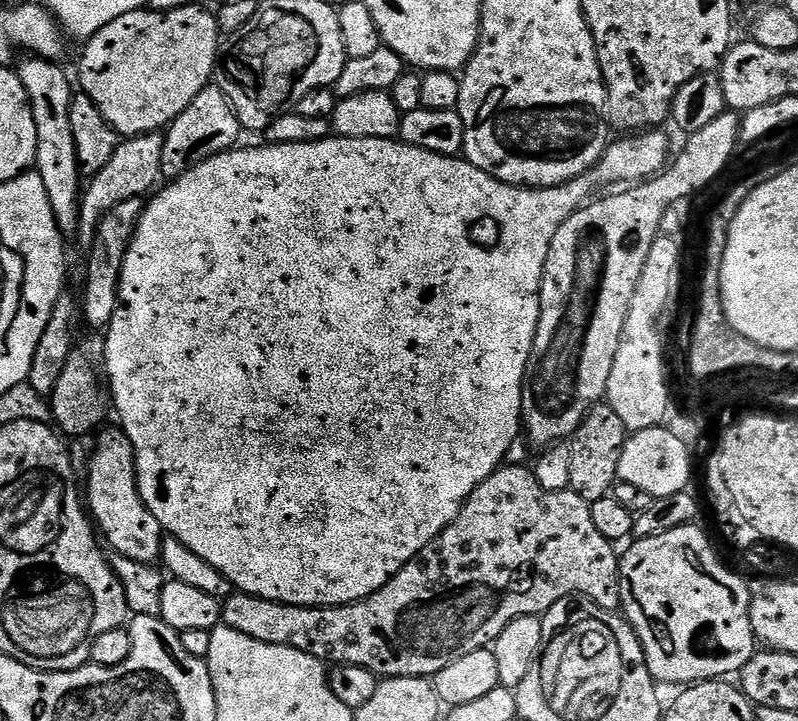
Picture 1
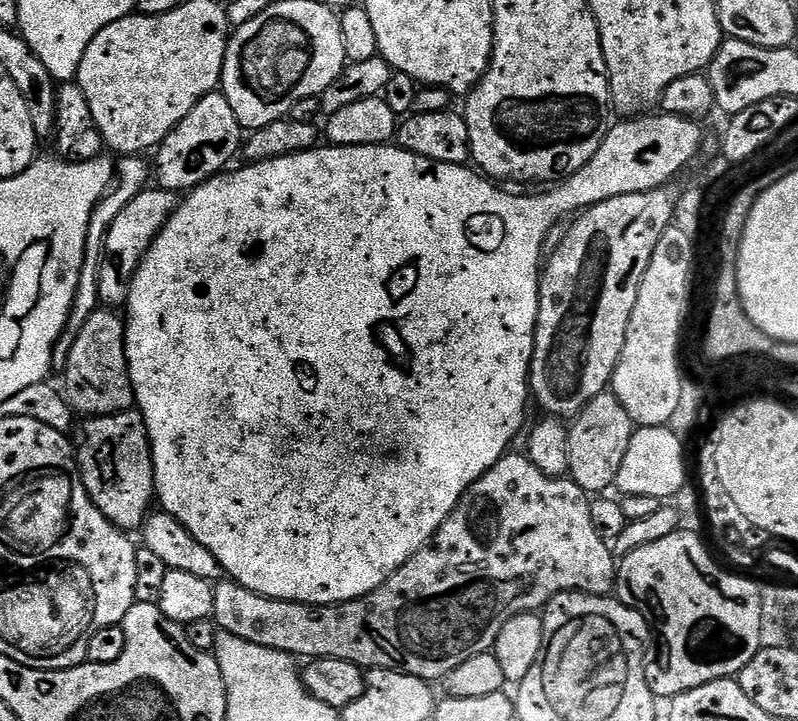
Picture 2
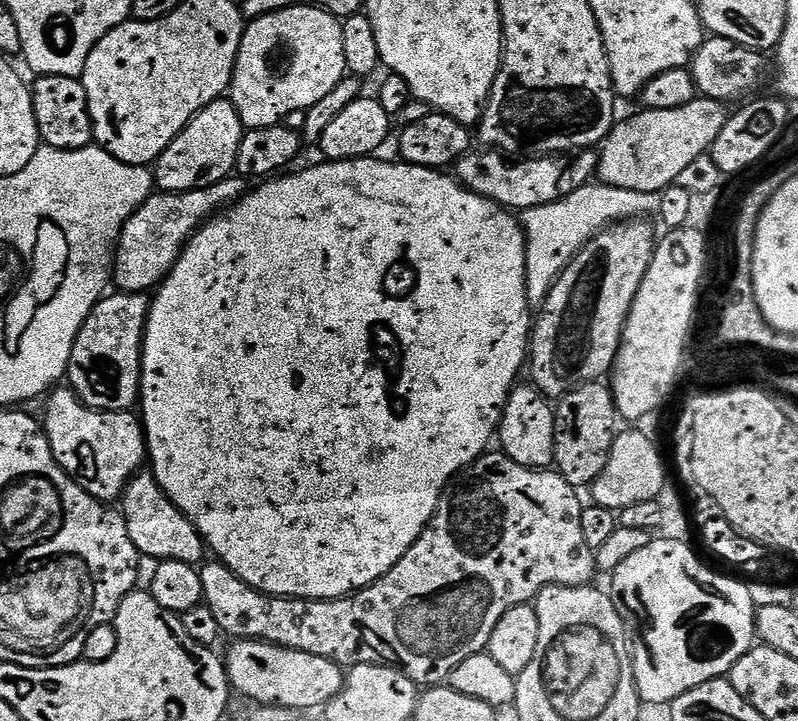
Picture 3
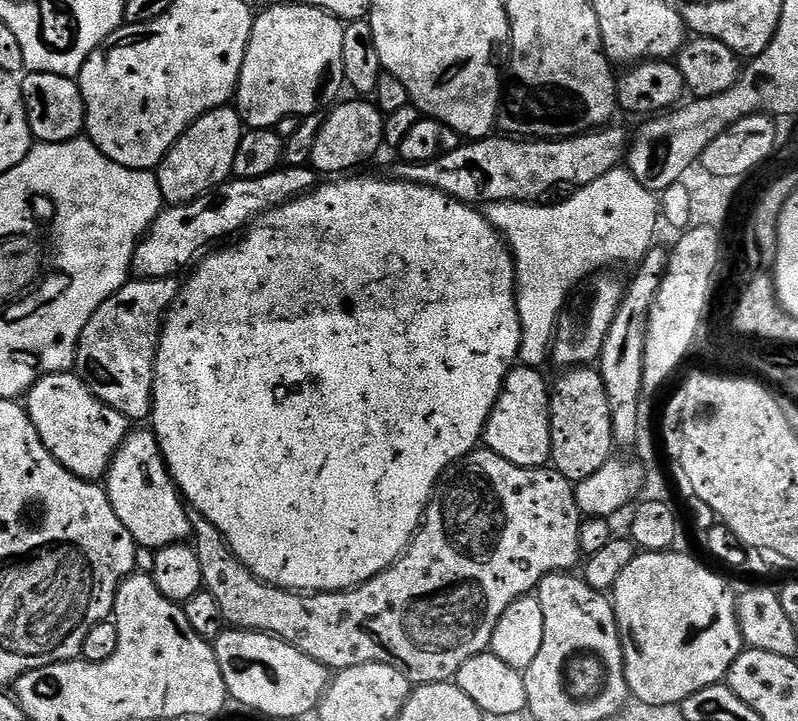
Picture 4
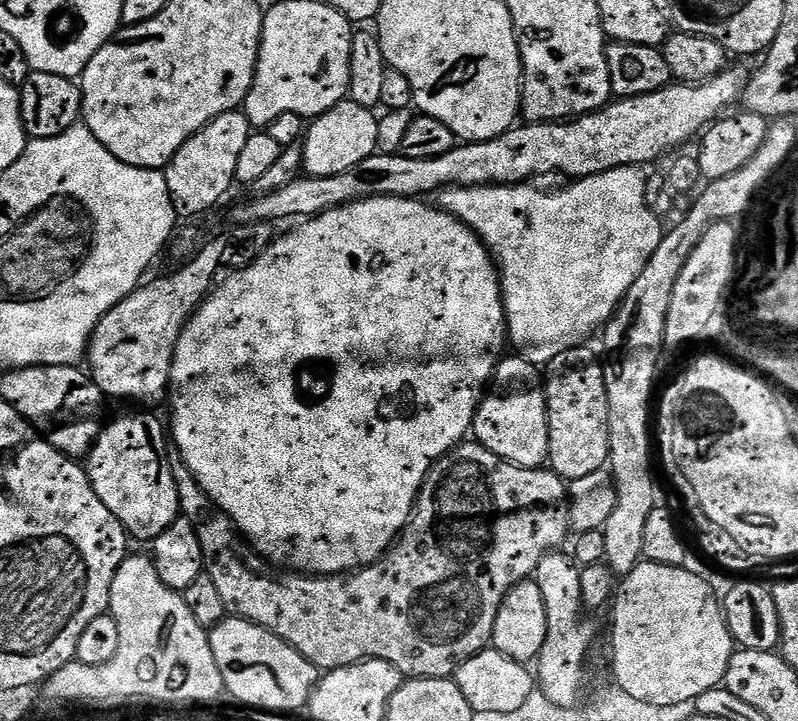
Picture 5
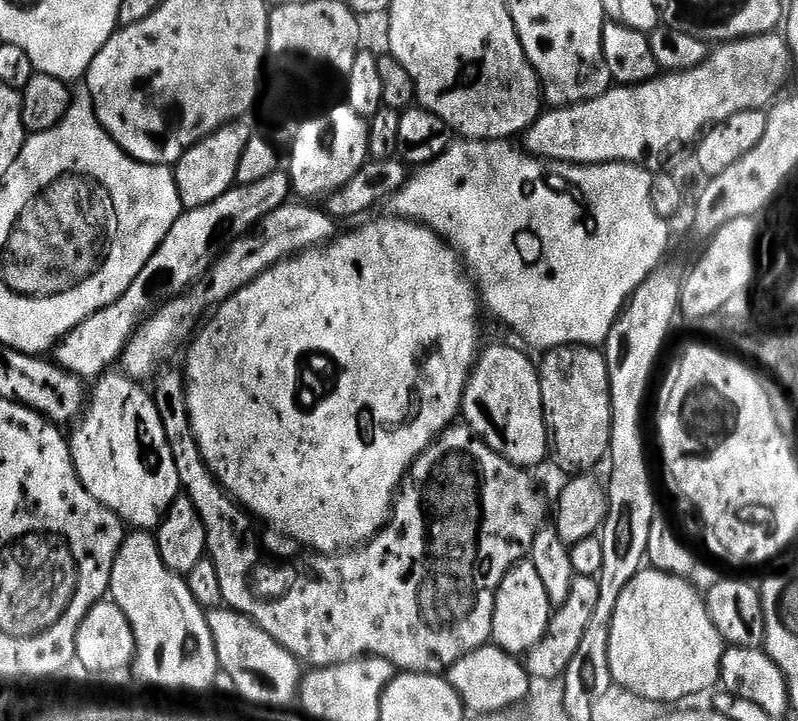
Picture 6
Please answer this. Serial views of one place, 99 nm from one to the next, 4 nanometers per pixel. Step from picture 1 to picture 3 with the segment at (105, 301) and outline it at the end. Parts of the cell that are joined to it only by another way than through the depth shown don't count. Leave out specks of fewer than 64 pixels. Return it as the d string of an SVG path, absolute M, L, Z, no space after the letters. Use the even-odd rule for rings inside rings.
M233 174L214 186L199 188L193 192L153 191L152 195L130 214L126 226L122 226L120 237L114 245L110 280L121 292L151 293L170 274L180 257L180 251L195 234L197 228L213 214L233 205L245 195L245 181Z

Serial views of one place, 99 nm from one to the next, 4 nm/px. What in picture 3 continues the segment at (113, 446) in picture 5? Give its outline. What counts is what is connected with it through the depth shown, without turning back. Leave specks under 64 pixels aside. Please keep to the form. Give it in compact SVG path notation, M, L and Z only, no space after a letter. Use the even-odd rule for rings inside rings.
M141 470L129 480L124 488L123 504L122 515L130 534L130 542L134 542L141 557L148 559L149 556L152 562L173 560L193 566L205 563L206 545L200 531L168 500L151 471Z

